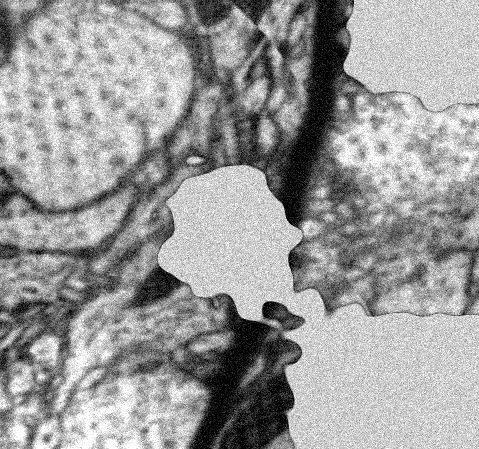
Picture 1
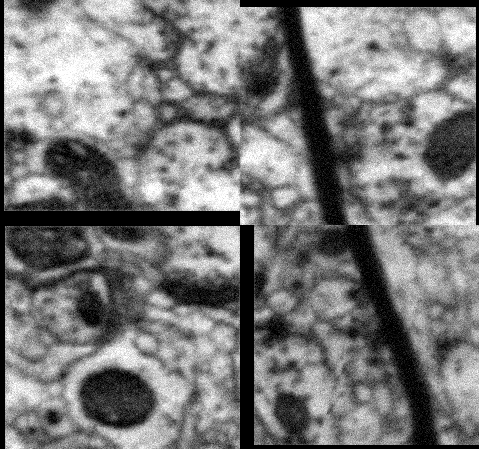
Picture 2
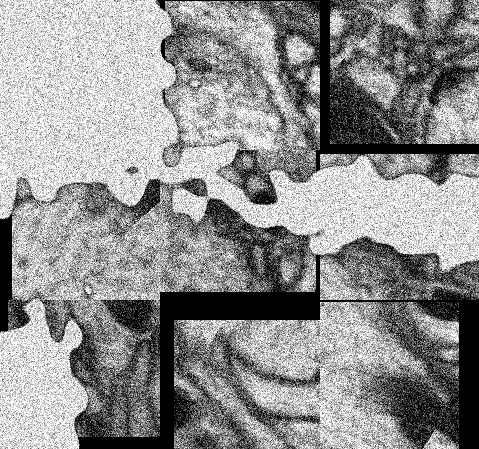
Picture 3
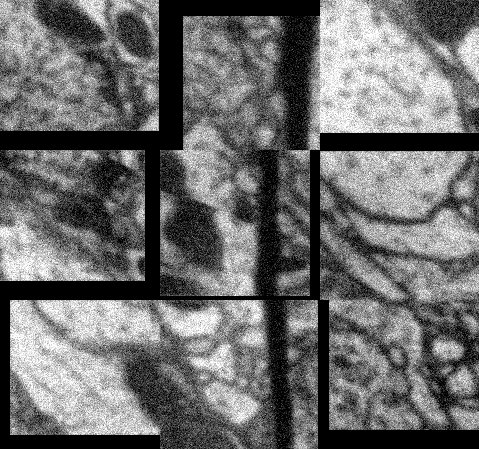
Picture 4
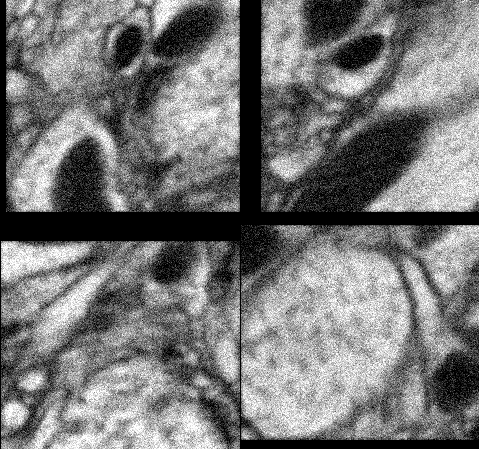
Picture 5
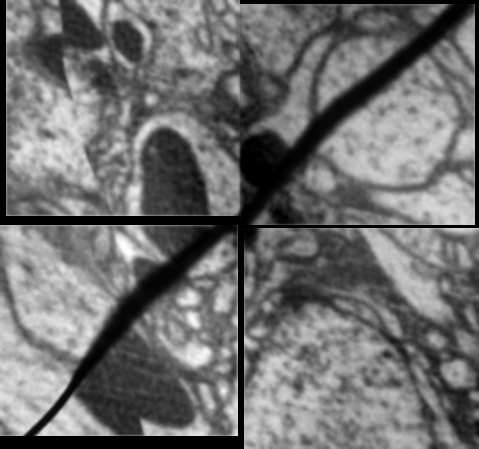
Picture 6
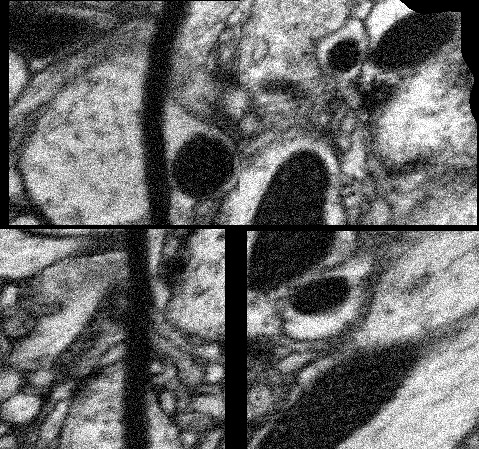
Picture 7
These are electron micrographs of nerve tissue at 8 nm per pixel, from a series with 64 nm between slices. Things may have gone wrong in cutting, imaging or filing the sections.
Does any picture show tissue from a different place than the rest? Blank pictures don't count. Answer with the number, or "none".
2

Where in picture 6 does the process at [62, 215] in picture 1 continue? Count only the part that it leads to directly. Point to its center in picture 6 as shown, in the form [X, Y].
[454, 207]

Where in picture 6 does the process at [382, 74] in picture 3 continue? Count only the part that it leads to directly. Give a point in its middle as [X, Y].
[197, 355]

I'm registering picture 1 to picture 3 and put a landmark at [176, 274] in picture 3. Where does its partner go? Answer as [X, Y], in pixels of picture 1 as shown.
[431, 129]

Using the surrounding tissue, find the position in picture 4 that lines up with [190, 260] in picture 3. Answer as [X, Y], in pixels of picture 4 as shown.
[47, 82]

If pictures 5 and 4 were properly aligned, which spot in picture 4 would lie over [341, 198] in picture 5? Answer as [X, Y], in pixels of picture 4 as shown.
[184, 440]

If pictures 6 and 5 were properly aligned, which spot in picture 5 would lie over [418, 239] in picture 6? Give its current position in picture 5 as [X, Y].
[42, 291]

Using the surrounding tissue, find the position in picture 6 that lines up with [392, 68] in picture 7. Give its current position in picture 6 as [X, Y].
[80, 48]

